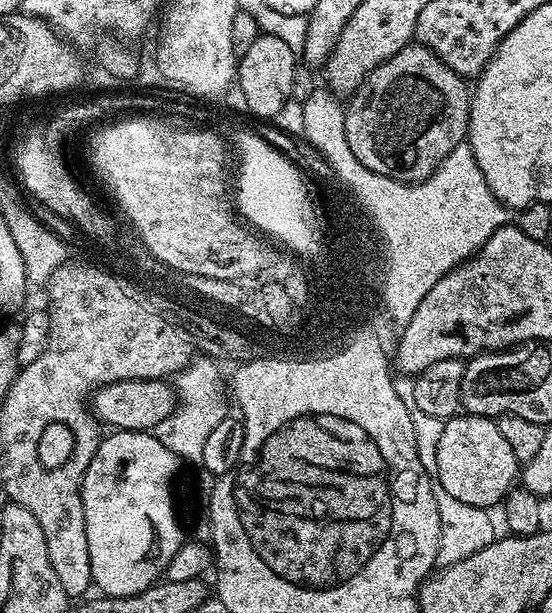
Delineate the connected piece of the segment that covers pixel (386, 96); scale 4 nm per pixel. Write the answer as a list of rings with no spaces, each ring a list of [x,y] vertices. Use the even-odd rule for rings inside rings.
[[[417,42],[407,44],[406,47],[401,48],[395,56],[388,58],[380,66],[373,68],[373,70],[366,75],[361,86],[349,97],[348,103],[350,103],[350,105],[347,103],[344,108],[346,113],[346,117],[344,118],[344,134],[347,135],[349,146],[351,146],[353,153],[356,154],[360,162],[376,174],[407,182],[419,182],[428,179],[440,164],[448,158],[452,150],[456,149],[456,147],[460,146],[467,139],[470,131],[470,97],[472,92],[468,84],[466,88],[466,84],[467,81],[464,77],[453,72],[432,49],[425,48],[424,45]]]

